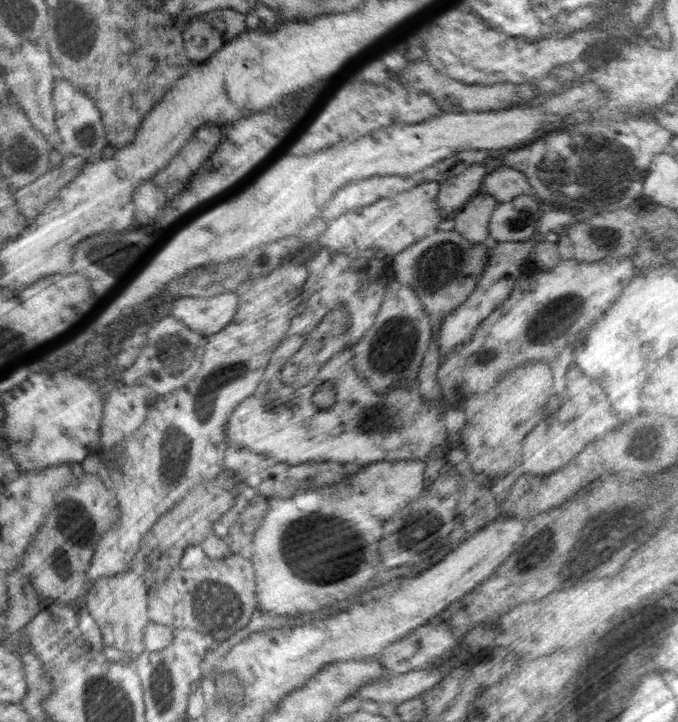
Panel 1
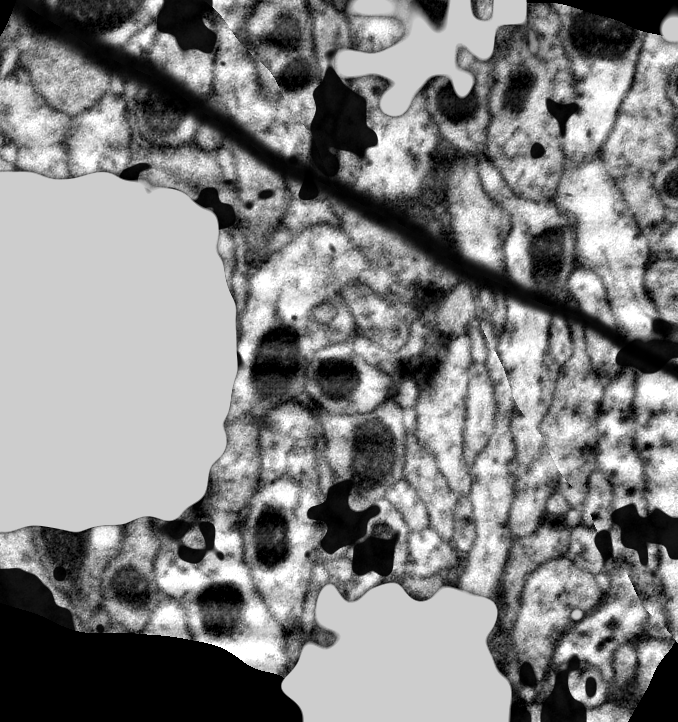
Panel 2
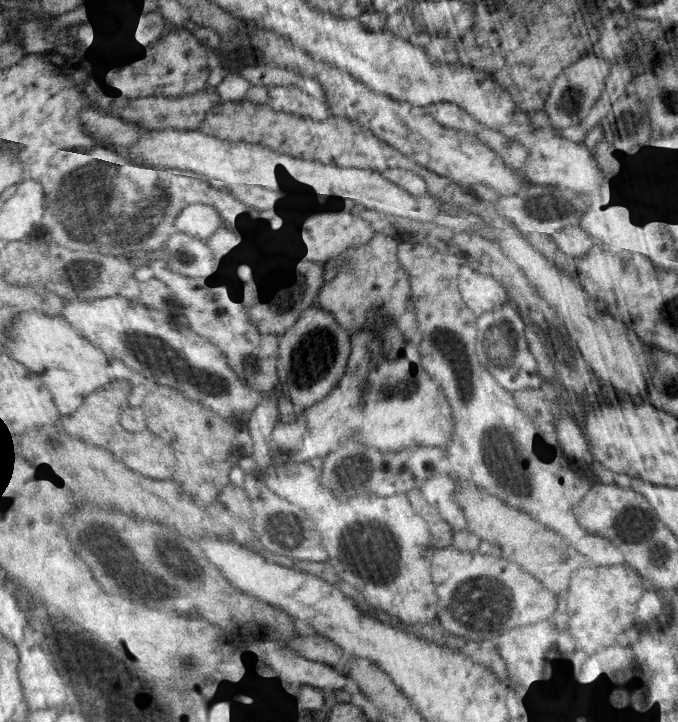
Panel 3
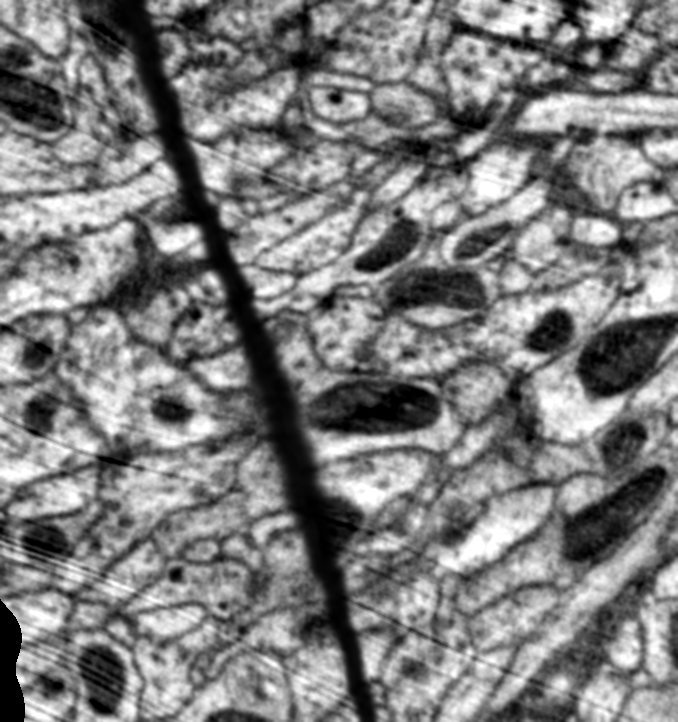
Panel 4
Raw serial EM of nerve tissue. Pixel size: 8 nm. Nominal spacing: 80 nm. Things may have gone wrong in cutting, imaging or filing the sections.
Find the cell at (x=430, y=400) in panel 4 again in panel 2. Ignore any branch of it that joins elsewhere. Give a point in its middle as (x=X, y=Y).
(x=277, y=339)

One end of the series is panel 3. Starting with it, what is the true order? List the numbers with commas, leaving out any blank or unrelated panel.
3, 1, 2, 4

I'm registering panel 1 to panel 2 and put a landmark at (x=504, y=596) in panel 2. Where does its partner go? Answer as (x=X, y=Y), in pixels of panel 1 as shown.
(x=503, y=103)

